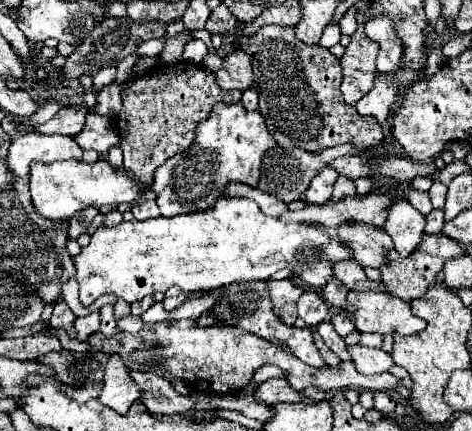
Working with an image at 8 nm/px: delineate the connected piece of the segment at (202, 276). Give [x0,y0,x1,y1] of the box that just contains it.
[73,192,391,306]

